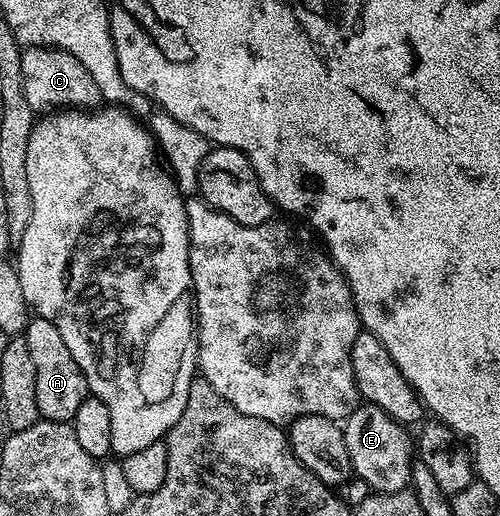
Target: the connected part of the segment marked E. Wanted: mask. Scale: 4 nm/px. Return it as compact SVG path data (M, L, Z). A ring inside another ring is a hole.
M361 402L344 421L343 431L356 479L370 484L368 487L374 492L403 492L410 487L415 467L415 440L405 433L408 432L406 425L391 419L377 404Z

